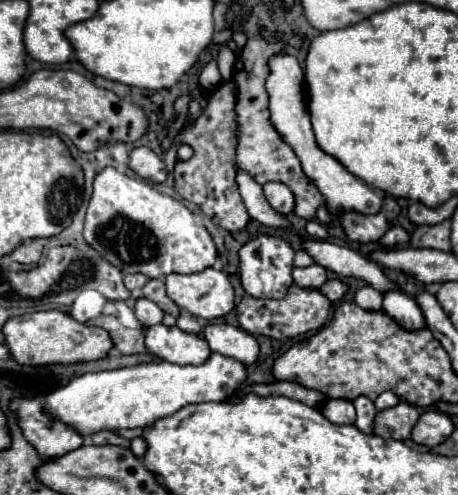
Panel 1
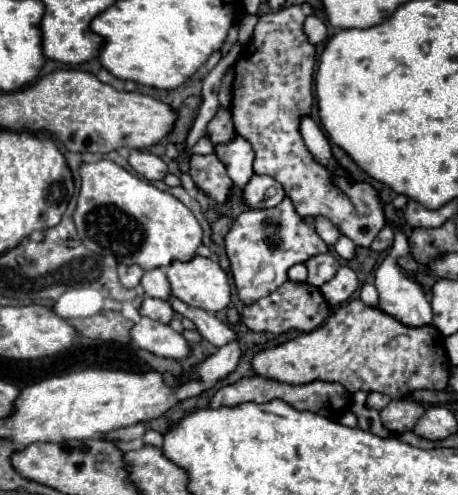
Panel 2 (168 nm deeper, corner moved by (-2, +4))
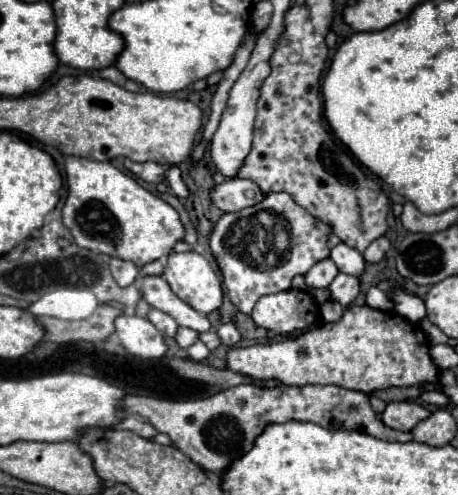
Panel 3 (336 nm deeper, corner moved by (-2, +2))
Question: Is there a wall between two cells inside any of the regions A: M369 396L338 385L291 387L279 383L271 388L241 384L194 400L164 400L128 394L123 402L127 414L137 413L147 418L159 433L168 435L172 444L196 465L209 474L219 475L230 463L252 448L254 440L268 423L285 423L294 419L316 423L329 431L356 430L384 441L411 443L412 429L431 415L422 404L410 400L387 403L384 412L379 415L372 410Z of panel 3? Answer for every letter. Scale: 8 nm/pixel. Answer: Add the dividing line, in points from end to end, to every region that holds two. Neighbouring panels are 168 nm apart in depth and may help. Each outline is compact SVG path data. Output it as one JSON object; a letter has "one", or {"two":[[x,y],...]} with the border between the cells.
{"A":{"two":[[380,415],[380,419],[390,428],[410,432]]}}

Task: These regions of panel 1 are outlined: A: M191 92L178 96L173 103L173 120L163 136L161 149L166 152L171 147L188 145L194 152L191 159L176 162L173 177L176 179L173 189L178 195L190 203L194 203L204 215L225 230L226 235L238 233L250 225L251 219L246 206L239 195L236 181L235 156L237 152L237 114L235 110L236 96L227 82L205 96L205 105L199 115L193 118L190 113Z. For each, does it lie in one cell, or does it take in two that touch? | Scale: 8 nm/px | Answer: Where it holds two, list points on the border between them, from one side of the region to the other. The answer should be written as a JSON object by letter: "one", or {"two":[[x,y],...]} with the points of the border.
{"A":"one"}

